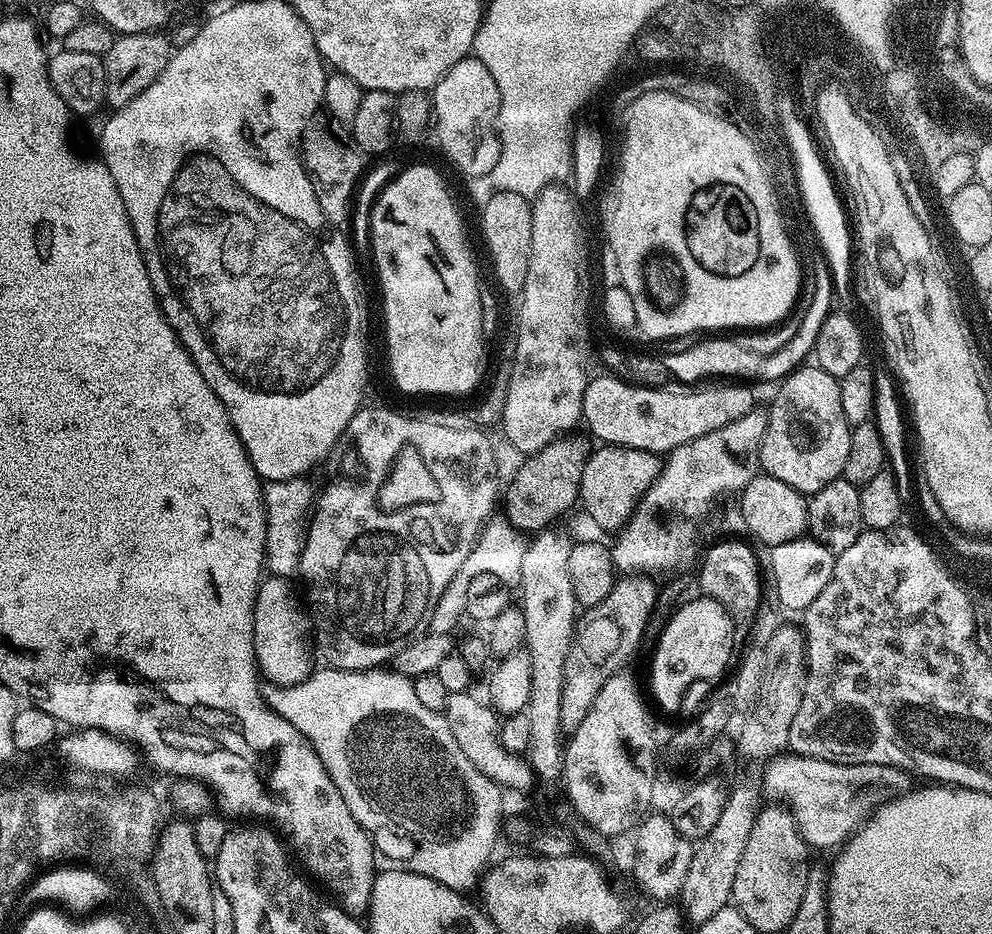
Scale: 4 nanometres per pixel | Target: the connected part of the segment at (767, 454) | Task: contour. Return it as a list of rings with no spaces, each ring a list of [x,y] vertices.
[[[801,366],[779,381],[777,388],[780,389],[772,400],[772,408],[767,409],[768,425],[760,447],[760,467],[767,475],[794,486],[799,492],[811,494],[822,490],[822,486],[843,477],[846,457],[850,454],[852,428],[846,414],[842,414],[840,381],[821,368]]]

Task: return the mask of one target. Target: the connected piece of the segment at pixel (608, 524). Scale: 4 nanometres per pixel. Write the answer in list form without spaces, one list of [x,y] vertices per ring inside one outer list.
[[[604,444],[584,462],[580,483],[579,503],[584,504],[588,516],[600,528],[623,528],[624,521],[632,515],[636,503],[660,476],[662,460],[657,453],[641,448],[622,448],[618,444]]]

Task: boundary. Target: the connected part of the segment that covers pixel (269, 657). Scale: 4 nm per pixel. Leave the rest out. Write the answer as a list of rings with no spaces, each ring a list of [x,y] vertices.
[[[265,575],[256,590],[252,607],[252,648],[256,652],[256,663],[267,683],[281,686],[301,684],[314,671],[310,620],[301,601],[300,604],[296,601],[290,584],[280,576]]]

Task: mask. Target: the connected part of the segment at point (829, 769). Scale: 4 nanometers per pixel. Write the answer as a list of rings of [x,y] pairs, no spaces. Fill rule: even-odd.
[[[781,754],[767,761],[766,768],[769,786],[784,796],[783,801],[795,816],[800,835],[813,849],[835,849],[843,845],[865,823],[870,809],[885,798],[895,797],[906,779],[902,768],[885,768],[882,764],[835,764],[795,754]]]

